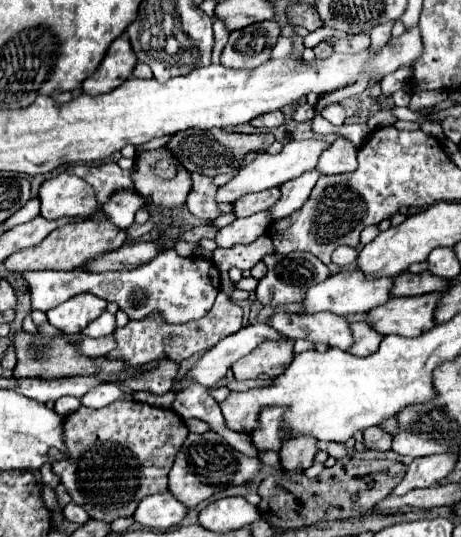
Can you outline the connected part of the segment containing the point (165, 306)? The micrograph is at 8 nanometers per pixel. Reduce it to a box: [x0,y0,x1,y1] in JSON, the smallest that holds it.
[21,248,221,324]

